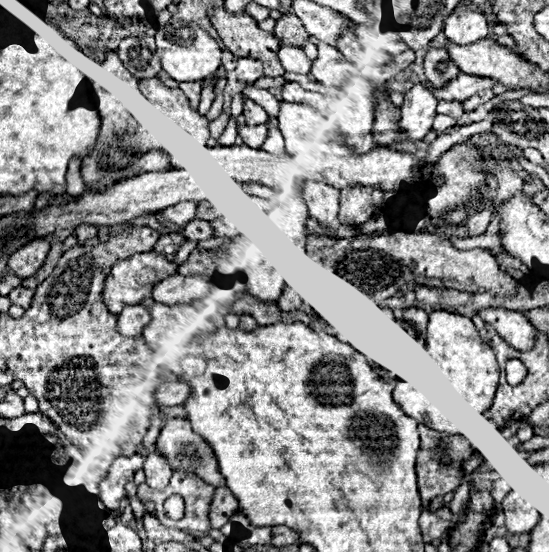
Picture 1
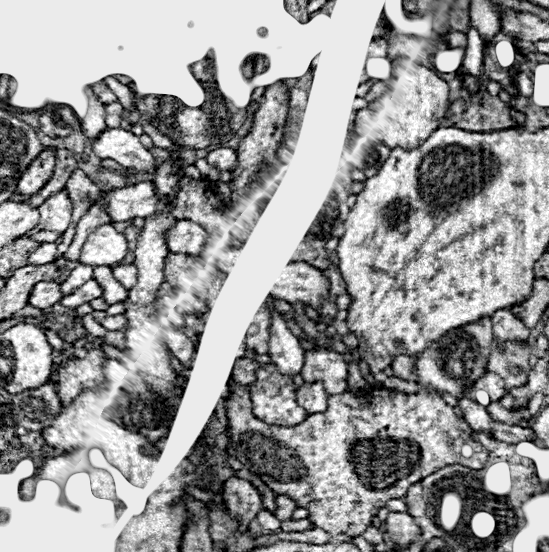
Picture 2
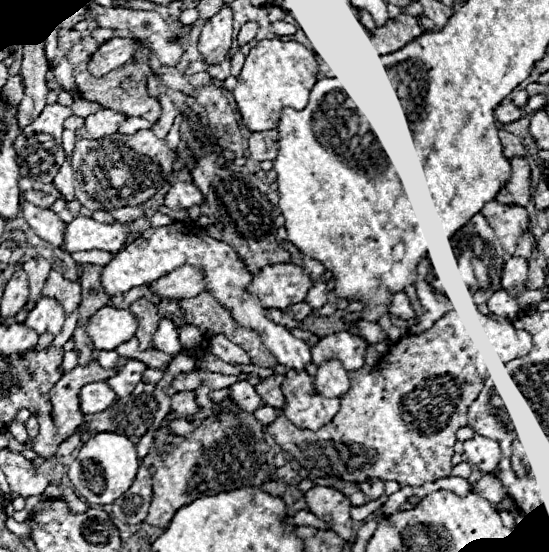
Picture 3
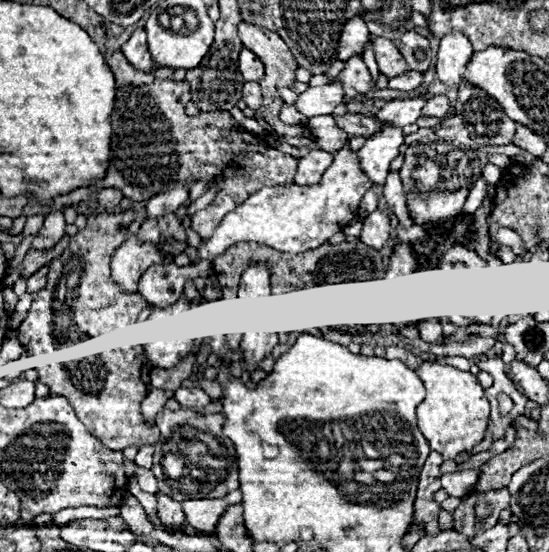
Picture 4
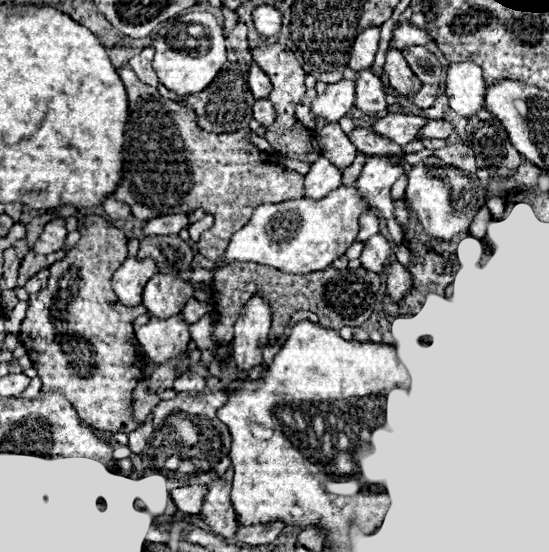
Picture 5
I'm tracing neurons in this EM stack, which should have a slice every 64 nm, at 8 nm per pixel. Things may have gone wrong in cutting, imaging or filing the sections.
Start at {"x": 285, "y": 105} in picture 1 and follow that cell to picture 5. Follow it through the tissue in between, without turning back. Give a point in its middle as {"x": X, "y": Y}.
{"x": 340, "y": 99}

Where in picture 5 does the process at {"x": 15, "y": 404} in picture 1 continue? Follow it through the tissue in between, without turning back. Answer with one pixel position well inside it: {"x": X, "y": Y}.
{"x": 10, "y": 386}

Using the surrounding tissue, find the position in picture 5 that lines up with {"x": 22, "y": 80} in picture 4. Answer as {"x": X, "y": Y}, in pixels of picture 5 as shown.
{"x": 29, "y": 80}

